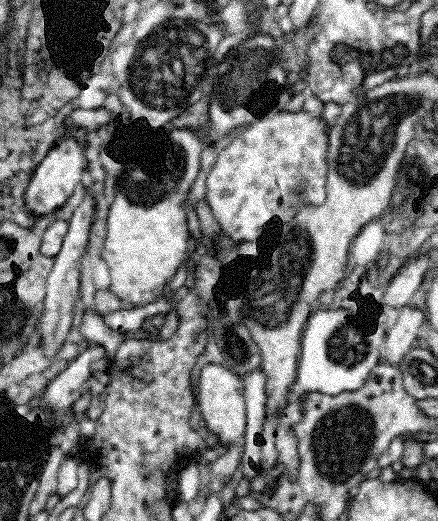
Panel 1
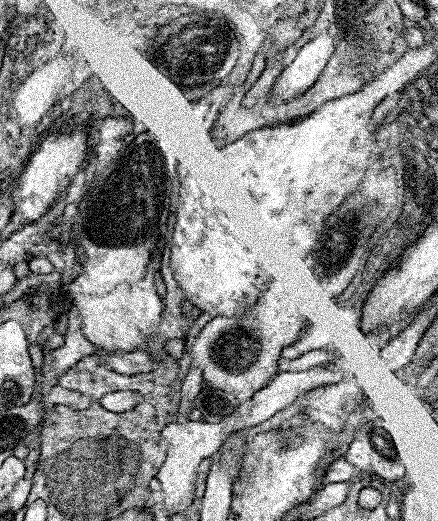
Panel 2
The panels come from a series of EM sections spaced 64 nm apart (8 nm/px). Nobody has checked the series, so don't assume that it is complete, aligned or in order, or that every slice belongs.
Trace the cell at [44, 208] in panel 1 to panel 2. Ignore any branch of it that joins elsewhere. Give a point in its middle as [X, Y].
[61, 157]

